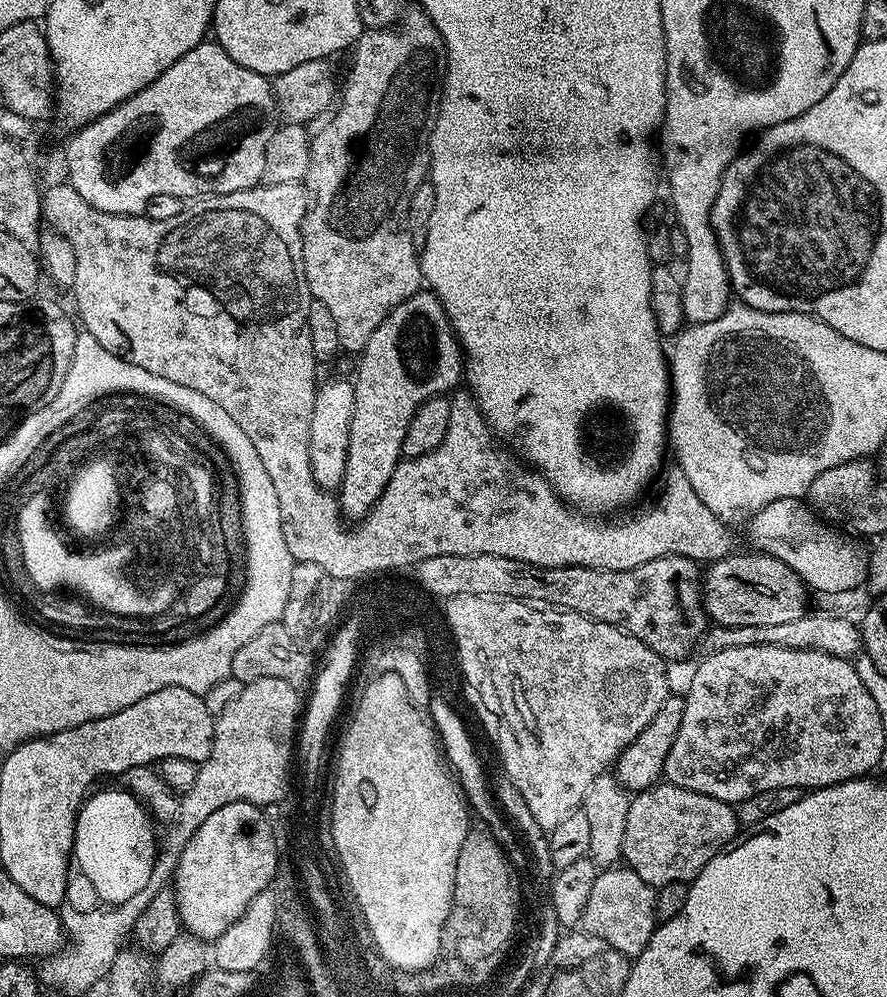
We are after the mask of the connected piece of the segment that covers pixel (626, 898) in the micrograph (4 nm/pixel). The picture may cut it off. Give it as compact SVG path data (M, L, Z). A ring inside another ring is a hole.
M608 866L597 871L594 887L590 889L590 899L586 902L583 931L602 938L602 942L614 946L614 950L624 956L640 956L642 950L646 950L646 942L650 942L658 927L655 914L656 891L652 885L642 882L642 878L638 878L638 874L634 874L627 866Z

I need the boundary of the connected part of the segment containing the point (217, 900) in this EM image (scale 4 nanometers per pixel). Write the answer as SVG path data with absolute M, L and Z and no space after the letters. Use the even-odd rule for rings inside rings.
M240 801L230 802L222 806L222 810L214 810L214 814L198 826L194 838L186 842L186 850L182 850L182 858L176 867L174 893L181 925L207 942L216 941L244 913L254 897L271 885L276 875L273 865L277 861L275 836L267 816L252 812L252 808L244 808L244 802Z

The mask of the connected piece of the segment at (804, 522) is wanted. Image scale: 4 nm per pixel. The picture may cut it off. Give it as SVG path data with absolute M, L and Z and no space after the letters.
M782 498L767 504L751 517L748 524L748 540L757 552L764 552L768 556L778 558L803 578L805 585L813 593L816 592L852 592L859 584L863 585L868 578L869 553L863 552L857 541L851 535L837 530L833 525L825 522L812 511L803 499Z

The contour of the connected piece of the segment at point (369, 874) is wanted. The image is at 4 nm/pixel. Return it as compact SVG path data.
M398 674L377 680L372 688L368 689L367 696L361 704L360 712L347 721L348 730L344 734L344 741L340 744L340 758L336 764L336 786L331 787L330 803L332 805L332 832L336 843L337 854L345 866L346 878L353 890L353 898L364 915L365 926L385 963L394 969L404 972L421 972L437 963L440 952L440 939L445 939L445 928L452 908L452 896L455 890L455 864L458 862L459 851L462 850L463 840L470 829L470 805L438 743L438 737L425 713L411 701L407 693L409 683Z

